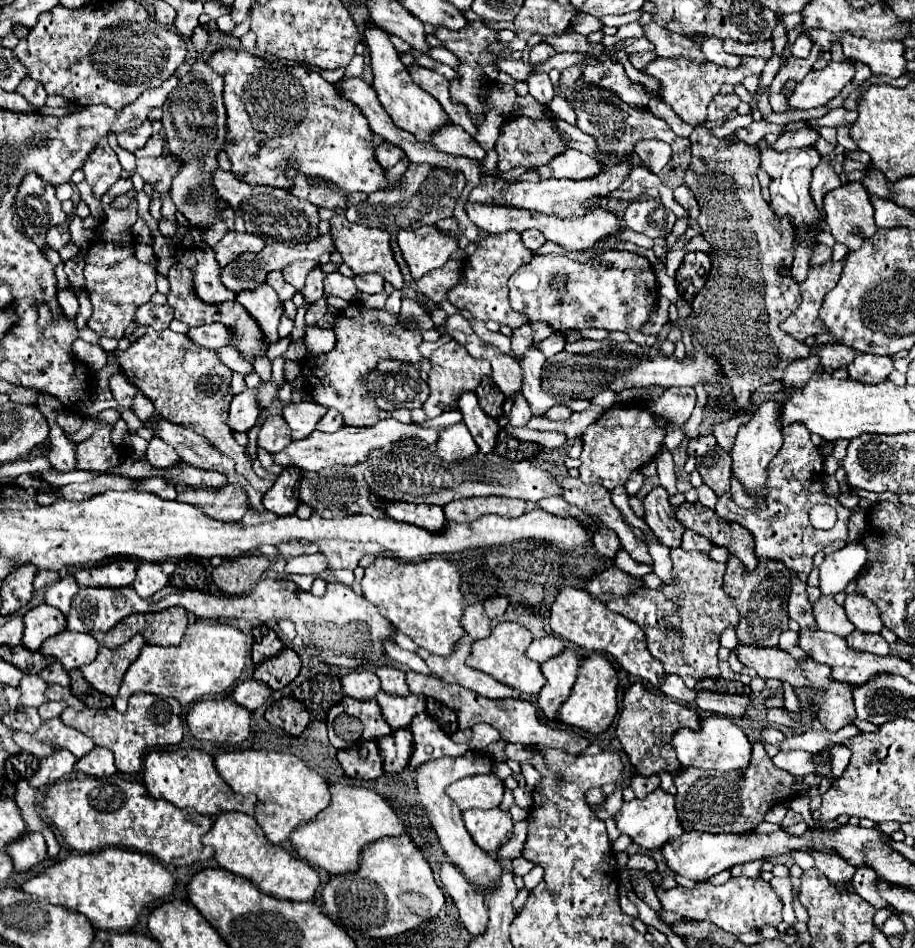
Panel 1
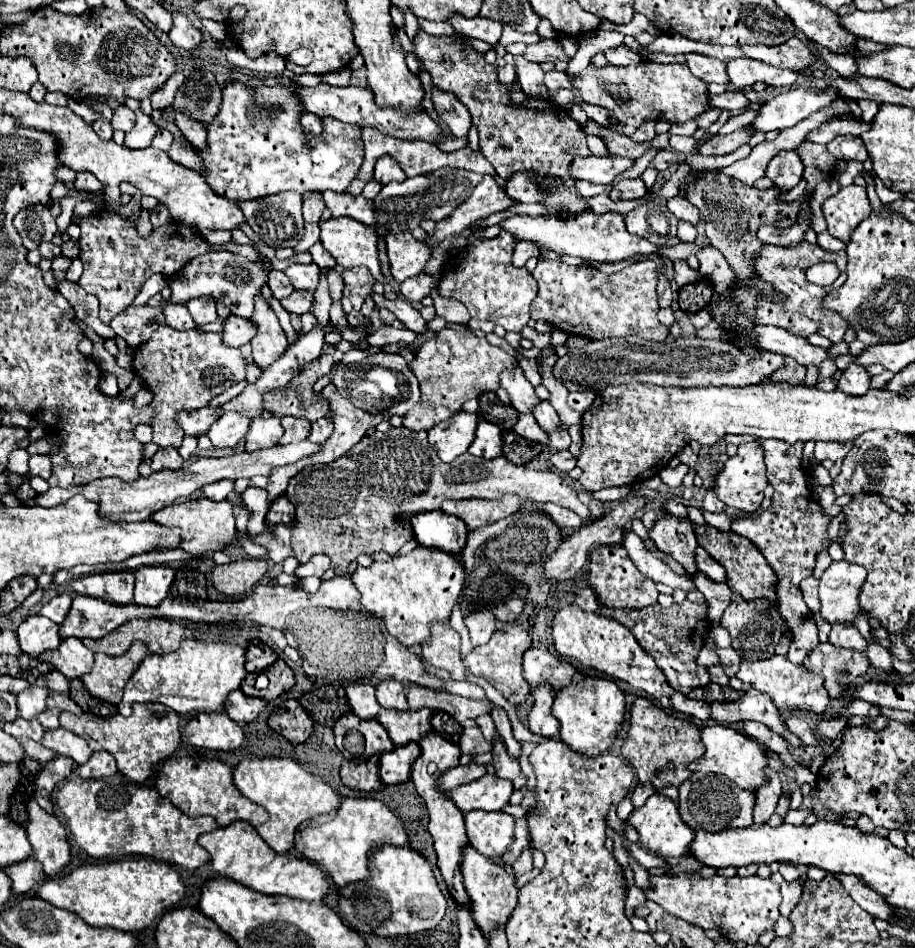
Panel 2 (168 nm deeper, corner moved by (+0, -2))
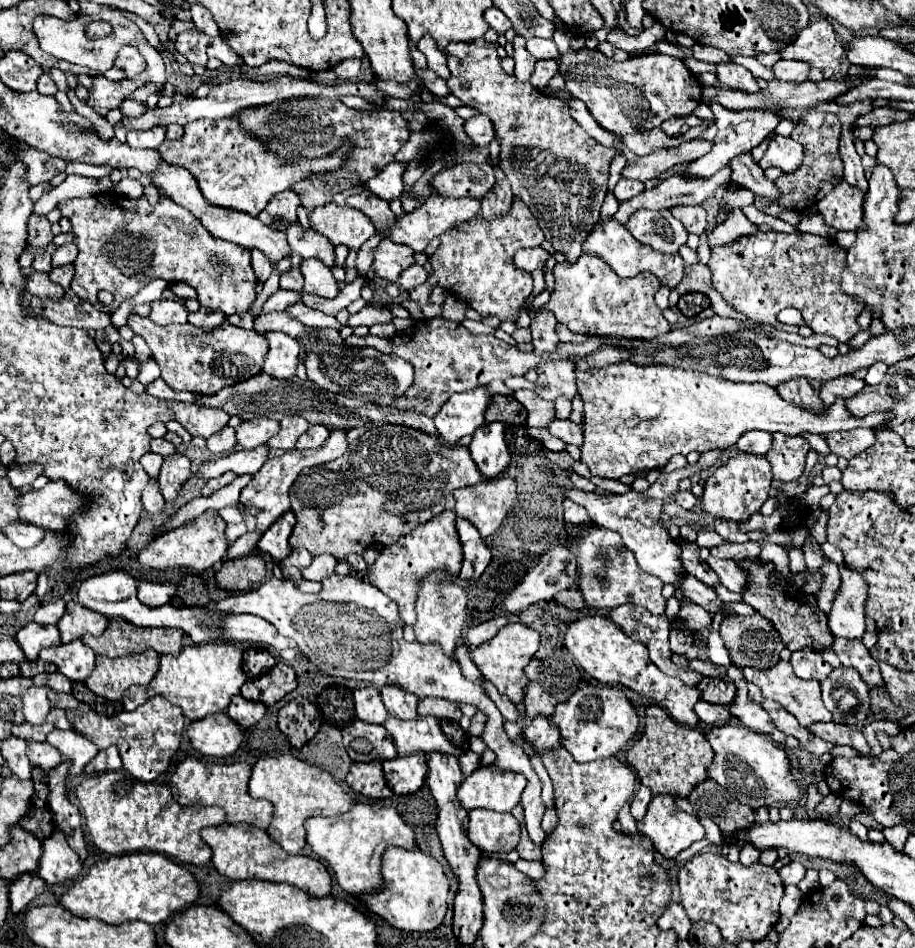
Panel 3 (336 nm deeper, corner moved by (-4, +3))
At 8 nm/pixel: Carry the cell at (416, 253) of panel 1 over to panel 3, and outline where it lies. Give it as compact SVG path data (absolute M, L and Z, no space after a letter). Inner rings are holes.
M382 239L374 249L374 273L386 281L396 281L398 275L414 263L414 251L406 245L396 245Z

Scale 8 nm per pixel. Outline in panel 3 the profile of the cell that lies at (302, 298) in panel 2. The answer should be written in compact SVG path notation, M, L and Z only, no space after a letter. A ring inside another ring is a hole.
M278 289L276 293L272 293L272 295L266 299L266 303L262 305L262 309L260 309L254 317L264 315L264 313L270 313L270 311L282 311L282 309L286 309L286 307L298 303L298 301L300 301L300 295L298 295L296 291L284 291L284 289Z

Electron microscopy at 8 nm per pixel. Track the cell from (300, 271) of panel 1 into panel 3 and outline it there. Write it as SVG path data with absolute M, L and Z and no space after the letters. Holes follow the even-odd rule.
M304 259L300 271L304 275L304 291L326 299L334 299L338 295L338 285L332 271L320 261Z

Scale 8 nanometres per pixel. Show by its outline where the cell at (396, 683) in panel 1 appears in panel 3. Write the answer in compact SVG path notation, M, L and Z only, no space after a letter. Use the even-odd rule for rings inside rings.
M386 685L384 689L380 689L382 701L388 709L388 713L392 717L400 717L400 719L416 719L416 705L418 705L418 697L412 693L406 693L404 689L398 689L396 685Z

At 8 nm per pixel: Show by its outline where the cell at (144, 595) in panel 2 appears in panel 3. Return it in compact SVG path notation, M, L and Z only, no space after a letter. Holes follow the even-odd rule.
M142 581L142 583L138 585L138 599L140 599L144 605L148 605L148 607L162 607L162 605L170 603L174 591L176 591L176 585L172 585L172 583L160 585L160 583Z

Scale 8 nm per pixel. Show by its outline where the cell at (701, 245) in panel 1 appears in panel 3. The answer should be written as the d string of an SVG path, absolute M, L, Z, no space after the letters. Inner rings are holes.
M754 233L738 237L734 243L716 245L708 267L712 269L712 285L722 297L746 317L766 323L782 331L798 331L798 327L782 325L776 315L786 307L802 311L804 323L814 333L836 337L848 343L858 333L858 315L862 313L860 301L848 297L840 289L846 251L826 237L812 233Z

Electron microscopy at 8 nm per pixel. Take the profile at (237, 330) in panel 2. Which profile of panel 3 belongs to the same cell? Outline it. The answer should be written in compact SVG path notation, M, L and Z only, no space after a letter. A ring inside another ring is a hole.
M286 311L278 313L266 313L254 319L254 329L258 333L264 331L282 331L298 341L302 341L304 349L304 365L310 381L314 381L318 387L330 393L340 393L346 397L356 397L362 401L372 401L378 405L392 405L396 399L404 395L404 391L414 381L414 369L408 361L392 355L384 355L380 351L374 351L372 347L350 347L338 337L340 333L336 329L318 329L316 335L308 331L304 323L288 315Z

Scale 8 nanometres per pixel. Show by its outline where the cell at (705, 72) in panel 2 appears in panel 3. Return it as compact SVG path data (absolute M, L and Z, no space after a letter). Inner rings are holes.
M722 63L722 65L718 65L716 75L730 89L738 89L738 91L744 91L744 93L758 93L760 91L760 85L756 83L754 75L740 65Z

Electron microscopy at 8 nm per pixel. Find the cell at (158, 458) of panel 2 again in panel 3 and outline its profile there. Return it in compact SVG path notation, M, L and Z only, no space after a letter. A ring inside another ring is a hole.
M182 453L166 457L162 463L162 471L158 477L164 501L174 501L182 489L182 485L190 479L190 459Z

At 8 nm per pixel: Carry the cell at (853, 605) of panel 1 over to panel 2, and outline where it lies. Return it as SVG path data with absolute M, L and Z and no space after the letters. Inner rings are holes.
M868 642L866 646L868 646L866 656L870 658L870 664L874 668L878 668L878 670L894 670L892 668L892 656L884 646L880 646L878 642Z

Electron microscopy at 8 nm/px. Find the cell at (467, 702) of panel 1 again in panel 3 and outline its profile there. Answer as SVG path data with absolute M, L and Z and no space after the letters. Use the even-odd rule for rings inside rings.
M422 699L418 703L418 715L420 717L432 715L436 719L448 719L454 723L458 723L462 719L460 707L454 705L452 701L446 701L446 699Z

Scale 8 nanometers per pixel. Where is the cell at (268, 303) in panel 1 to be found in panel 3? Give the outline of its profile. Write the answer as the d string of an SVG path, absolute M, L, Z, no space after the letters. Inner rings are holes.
M266 333L266 339L270 343L270 351L266 355L264 373L274 379L292 379L296 375L300 355L298 341L284 333Z

